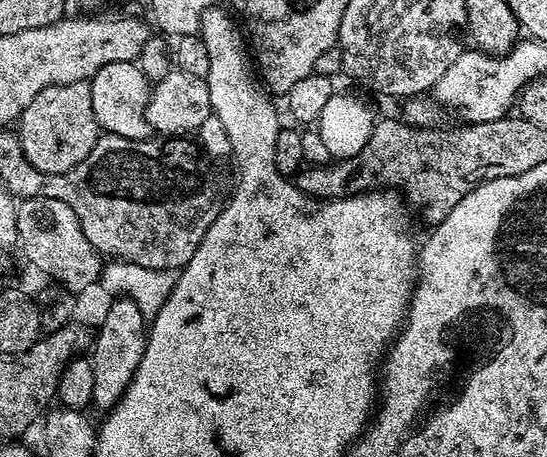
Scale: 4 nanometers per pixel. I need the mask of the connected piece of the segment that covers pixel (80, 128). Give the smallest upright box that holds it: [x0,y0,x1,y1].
[16,80,100,175]

